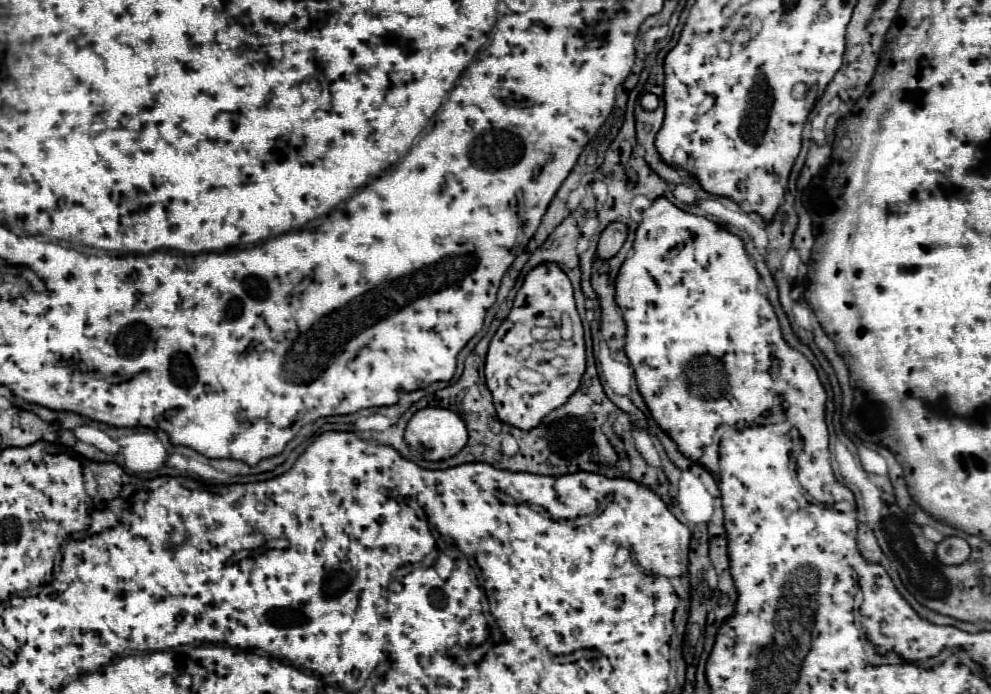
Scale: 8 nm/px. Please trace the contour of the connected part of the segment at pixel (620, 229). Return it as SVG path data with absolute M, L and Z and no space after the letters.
M612 222L604 228L604 232L600 234L600 242L598 242L598 258L600 260L608 260L612 258L624 244L628 234L628 228L624 222Z

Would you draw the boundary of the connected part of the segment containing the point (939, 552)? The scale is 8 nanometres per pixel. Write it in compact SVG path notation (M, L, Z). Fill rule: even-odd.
M958 536L944 538L936 546L936 558L942 564L962 564L968 560L968 556L970 556L970 546L964 538L958 538Z

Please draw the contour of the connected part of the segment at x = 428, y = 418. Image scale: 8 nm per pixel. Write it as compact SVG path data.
M424 408L410 418L404 442L420 452L424 460L436 462L458 454L468 442L468 432L456 412L448 408Z

